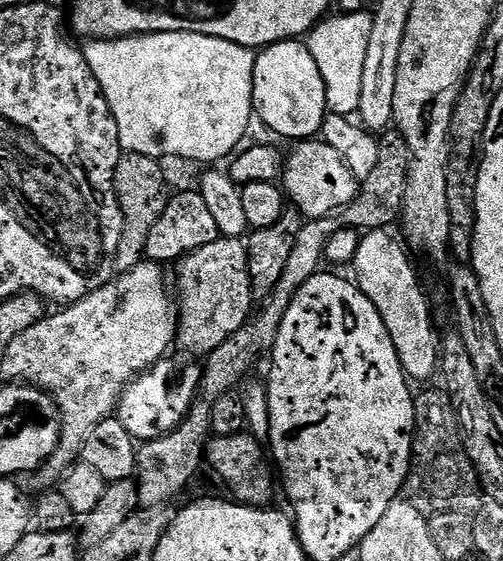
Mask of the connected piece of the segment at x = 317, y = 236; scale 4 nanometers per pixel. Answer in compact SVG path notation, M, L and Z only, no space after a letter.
M383 132L378 135L379 147L377 148L377 164L373 167L373 173L369 177L362 179L359 187L359 193L348 206L343 206L334 214L326 214L323 218L313 218L304 221L301 232L297 232L295 243L293 244L293 253L289 255L289 260L285 263L285 272L281 272L281 280L277 280L277 288L258 307L257 312L252 313L250 319L225 344L221 344L211 354L206 355L204 366L201 366L199 383L195 389L195 400L187 410L187 414L180 419L176 426L165 436L154 438L151 442L142 443L138 447L135 456L135 473L138 487L138 505L144 506L165 506L181 493L183 489L191 482L191 477L195 474L199 462L201 466L201 449L208 441L211 434L211 425L209 424L209 412L211 405L216 402L222 394L232 393L248 377L247 373L251 370L251 365L259 357L266 355L275 346L277 332L281 328L281 320L289 308L289 304L295 298L296 292L311 279L320 269L319 262L324 261L326 244L330 237L336 235L341 229L355 229L360 232L369 230L387 230L391 225L400 221L403 212L403 201L405 200L405 184L409 180L409 164L411 163L411 153L409 152L405 140L397 132Z

